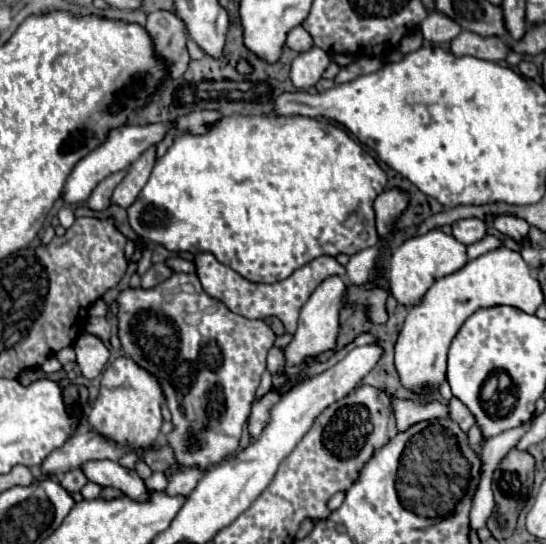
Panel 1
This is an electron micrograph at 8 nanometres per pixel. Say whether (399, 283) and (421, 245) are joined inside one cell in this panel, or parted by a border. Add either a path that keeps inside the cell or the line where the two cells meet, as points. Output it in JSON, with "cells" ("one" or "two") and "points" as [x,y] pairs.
{"cells":"one","points":[[398,266],[411,246]]}

